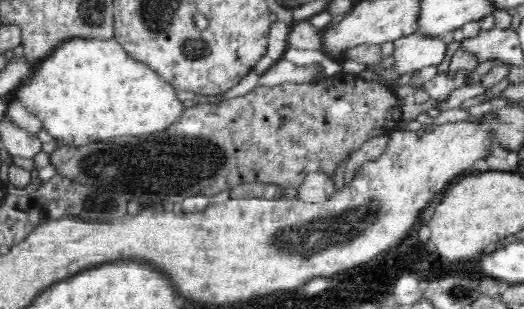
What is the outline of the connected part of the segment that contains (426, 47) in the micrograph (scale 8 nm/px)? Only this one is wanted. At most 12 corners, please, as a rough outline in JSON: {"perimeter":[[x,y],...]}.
{"perimeter":[[416,32],[394,39],[393,76],[443,62],[446,44]]}

